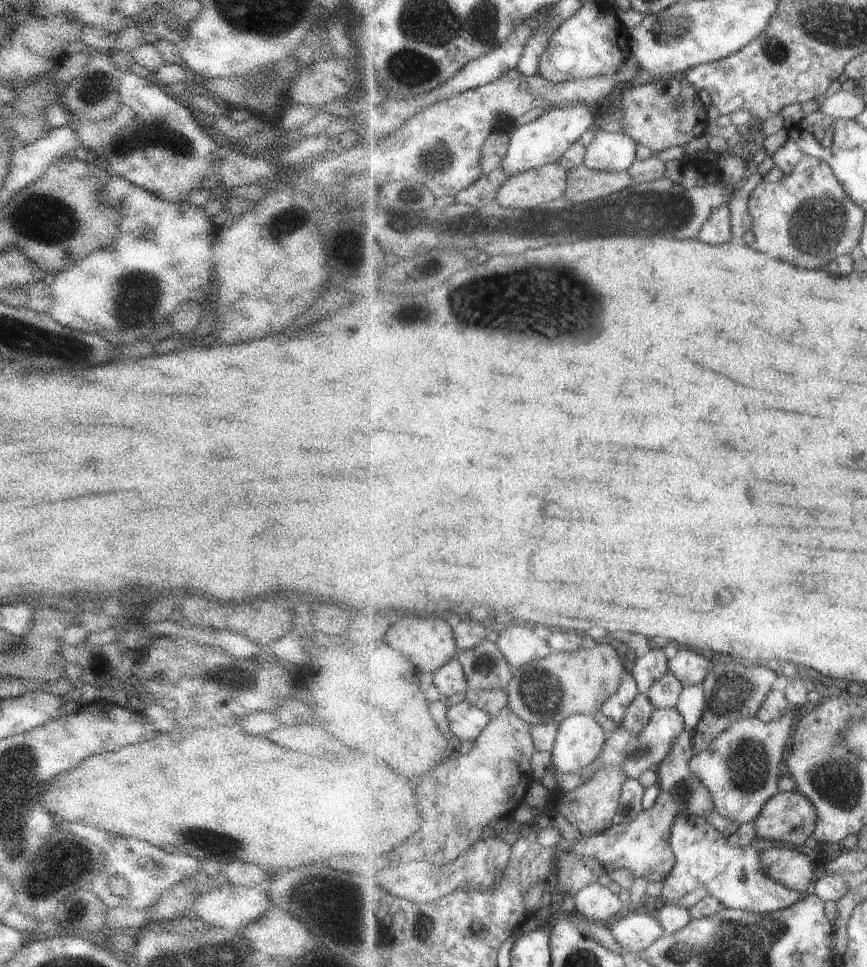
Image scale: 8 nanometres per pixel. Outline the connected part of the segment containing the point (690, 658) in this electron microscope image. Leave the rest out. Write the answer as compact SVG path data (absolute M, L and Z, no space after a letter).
M678 650L669 661L668 667L670 672L675 674L685 687L688 687L701 684L713 669L711 664L717 664L717 662L707 660L691 650Z

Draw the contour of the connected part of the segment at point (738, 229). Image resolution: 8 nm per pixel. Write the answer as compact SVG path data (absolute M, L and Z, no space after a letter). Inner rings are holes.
M751 168L739 190L732 195L732 199L728 204L735 240L741 240L741 236L745 232L752 230L753 219L749 206L750 194L756 186L759 186L762 181L761 177L755 169Z

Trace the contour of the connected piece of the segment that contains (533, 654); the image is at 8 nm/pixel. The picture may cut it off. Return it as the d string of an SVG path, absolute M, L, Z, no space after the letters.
M513 626L513 628L503 630L497 640L497 646L506 656L514 673L525 664L551 654L549 642L525 626Z

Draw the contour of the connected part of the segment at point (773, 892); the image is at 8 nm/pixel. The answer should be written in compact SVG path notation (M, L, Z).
M679 815L671 827L669 844L675 851L676 865L668 876L661 896L667 903L677 903L695 888L705 888L707 894L718 898L727 908L752 913L771 914L798 903L804 893L776 881L766 872L762 853L753 846L735 847L714 824L702 816Z

